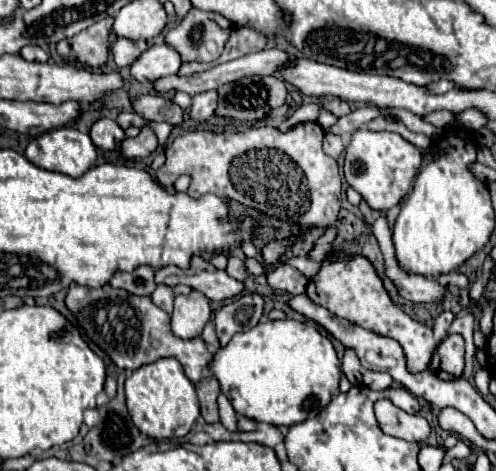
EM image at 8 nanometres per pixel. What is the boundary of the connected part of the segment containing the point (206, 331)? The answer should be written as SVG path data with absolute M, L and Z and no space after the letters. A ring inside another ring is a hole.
M209 320L209 324L203 328L201 338L203 338L203 342L207 344L209 350L217 350L219 340L217 340L217 334L215 334L215 324L213 324L213 320Z

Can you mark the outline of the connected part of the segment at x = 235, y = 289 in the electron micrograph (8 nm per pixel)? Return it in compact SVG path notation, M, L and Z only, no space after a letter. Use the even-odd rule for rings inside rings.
M199 270L197 274L183 274L183 276L167 276L165 278L167 286L175 286L175 284L187 284L193 290L199 290L201 294L205 294L209 300L227 300L233 298L237 294L241 294L243 284L235 278L231 278L225 270Z

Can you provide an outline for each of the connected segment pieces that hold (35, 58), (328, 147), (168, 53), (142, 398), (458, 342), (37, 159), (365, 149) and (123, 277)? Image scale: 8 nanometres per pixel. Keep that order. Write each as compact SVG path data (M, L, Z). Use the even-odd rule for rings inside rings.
M25 46L25 48L21 48L19 54L21 54L27 62L47 62L47 60L49 60L47 52L41 50L39 46Z
M327 132L327 134L325 134L325 142L323 142L323 150L325 150L327 156L331 156L331 158L339 158L339 154L343 152L341 136Z
M153 44L131 64L131 76L139 82L155 82L163 76L177 74L179 68L181 56L171 46Z
M161 358L153 364L137 368L125 380L125 394L133 424L143 434L155 440L185 436L199 416L199 400L195 394L195 386L189 382L181 364L175 358Z
M451 334L447 336L435 350L435 356L432 356L430 369L434 372L443 370L455 378L461 376L463 372L463 336L461 334Z
M63 126L31 140L25 156L39 168L79 178L95 164L97 148L87 134Z
M363 128L353 134L353 140L345 150L345 180L361 194L369 208L387 212L397 206L411 190L413 180L421 168L421 160L421 150L403 136L395 132L371 132Z
M149 266L135 268L133 272L115 272L109 284L115 288L125 288L127 292L137 296L151 296L153 290L157 288L153 280L153 268Z

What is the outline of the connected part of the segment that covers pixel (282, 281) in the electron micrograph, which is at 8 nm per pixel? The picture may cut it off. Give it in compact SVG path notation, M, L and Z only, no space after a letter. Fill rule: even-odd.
M279 262L267 276L269 286L275 290L285 290L289 294L303 294L307 286L307 278L293 266Z

